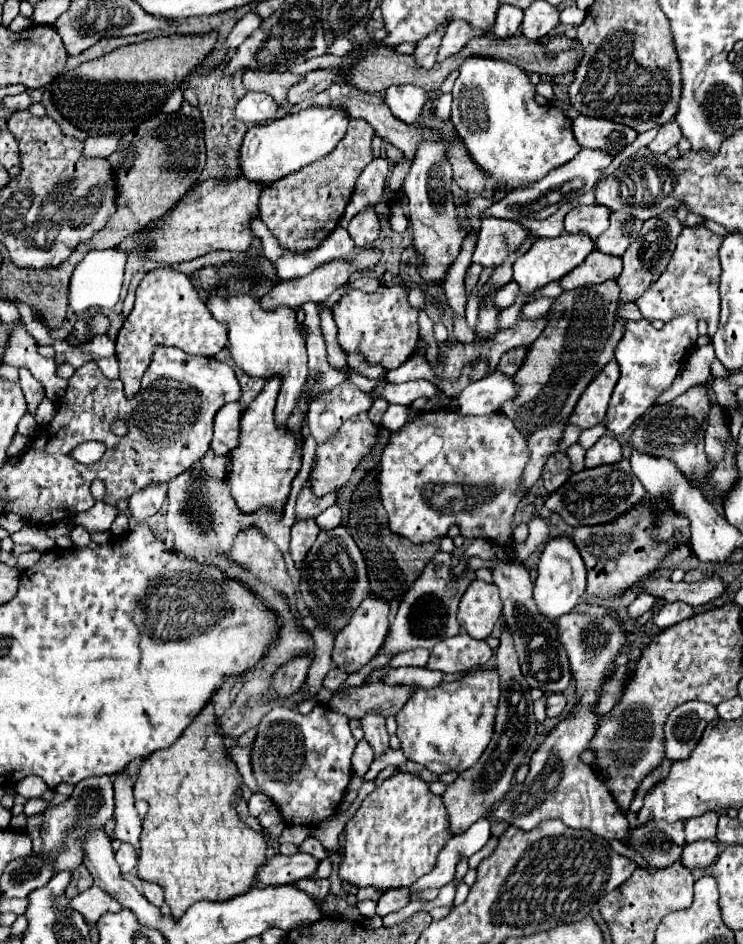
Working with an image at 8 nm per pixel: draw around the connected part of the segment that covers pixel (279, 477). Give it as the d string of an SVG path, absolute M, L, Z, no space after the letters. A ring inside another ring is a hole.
M276 379L264 385L264 389L258 393L258 397L250 403L250 407L242 415L238 447L232 449L232 453L228 453L230 469L228 469L226 481L242 513L254 513L262 507L268 507L274 511L284 509L288 501L288 493L290 493L288 485L292 483L294 475L300 469L300 455L302 455L300 425L304 421L304 413L308 411L306 389L304 389L304 395L296 413L292 413L292 419L288 421L288 429L276 429L274 405L276 405L278 389L280 389L280 381ZM290 427L296 427L296 429L290 429Z

